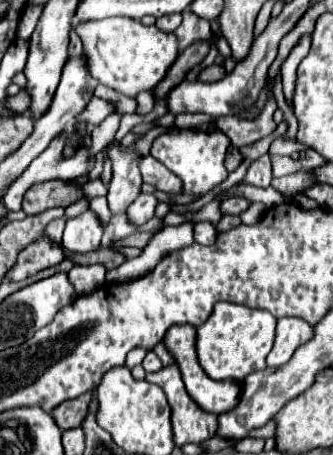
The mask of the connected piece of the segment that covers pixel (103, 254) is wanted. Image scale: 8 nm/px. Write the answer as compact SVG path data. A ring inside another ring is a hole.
M98 249L94 253L88 253L88 255L70 255L66 253L68 259L72 259L74 263L78 265L90 265L90 263L102 263L106 269L114 269L118 265L122 265L126 261L126 257L118 251L108 251L108 249Z

